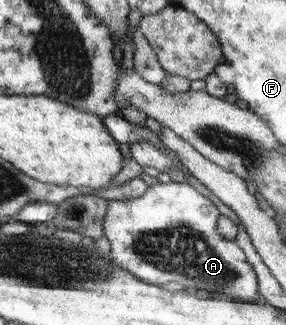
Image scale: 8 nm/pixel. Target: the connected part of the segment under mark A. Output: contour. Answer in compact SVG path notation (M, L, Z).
M158 182L136 199L110 201L104 220L109 257L134 278L152 285L176 282L185 288L205 289L212 296L227 295L242 303L260 302L256 271L243 248L217 230L220 216L218 207L192 185Z

